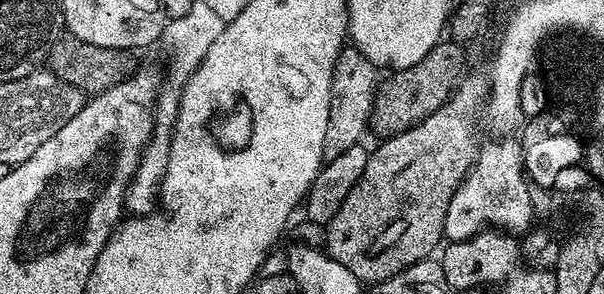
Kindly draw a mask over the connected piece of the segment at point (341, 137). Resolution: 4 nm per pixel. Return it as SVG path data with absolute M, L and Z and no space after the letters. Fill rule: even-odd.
M353 46L343 47L337 58L336 68L333 70L332 100L329 102L328 127L324 134L324 160L336 159L345 149L352 148L361 143L362 136L367 133L371 110L380 85L379 67Z

